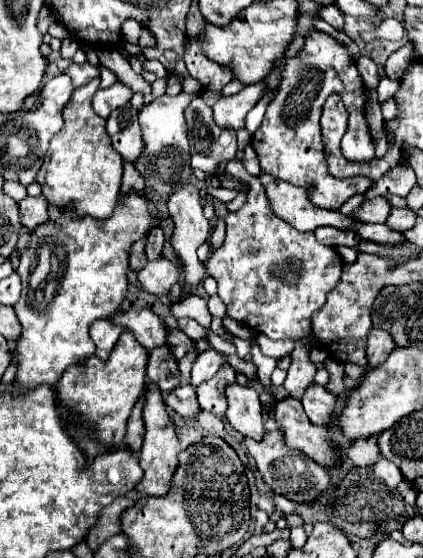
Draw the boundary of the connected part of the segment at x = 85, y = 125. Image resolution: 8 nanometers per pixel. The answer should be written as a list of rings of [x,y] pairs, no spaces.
[[[93,78],[89,84],[75,88],[71,100],[63,108],[63,128],[51,138],[49,150],[43,158],[43,166],[39,168],[35,182],[41,184],[43,196],[49,204],[67,210],[73,206],[75,218],[91,216],[99,220],[111,218],[121,188],[123,174],[123,158],[115,154],[111,146],[111,138],[105,132],[105,118],[95,114],[91,106],[93,94],[99,90],[99,78]]]

